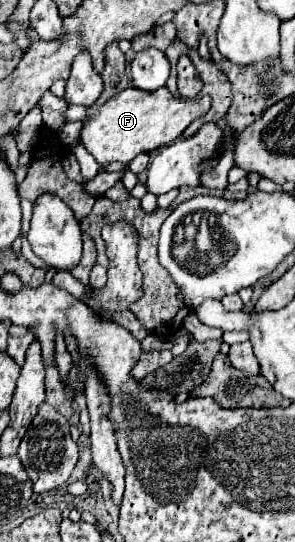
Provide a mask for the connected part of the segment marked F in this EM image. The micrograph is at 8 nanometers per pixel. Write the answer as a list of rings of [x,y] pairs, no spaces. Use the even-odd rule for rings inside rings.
[[[163,86],[159,92],[139,92],[137,88],[125,88],[123,92],[111,96],[93,116],[89,116],[79,134],[79,144],[97,160],[103,168],[111,162],[129,164],[137,154],[151,152],[161,146],[175,142],[181,132],[195,120],[207,114],[211,98],[203,96],[199,100],[175,98]]]

